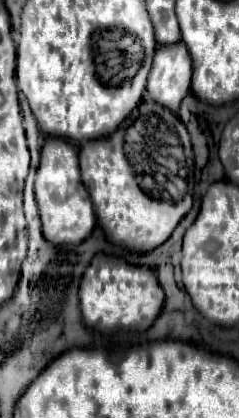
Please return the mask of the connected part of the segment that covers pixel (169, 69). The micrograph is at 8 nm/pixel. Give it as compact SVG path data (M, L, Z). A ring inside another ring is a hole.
M183 42L171 44L171 48L155 50L153 68L147 78L147 94L151 100L163 104L171 112L179 110L191 84L191 56Z

